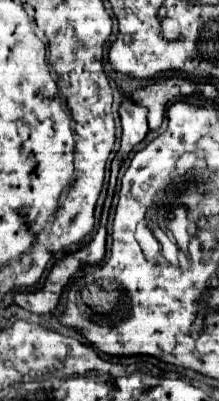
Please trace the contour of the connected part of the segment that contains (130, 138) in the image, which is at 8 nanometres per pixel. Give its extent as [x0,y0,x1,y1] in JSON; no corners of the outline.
[119,100,149,152]

